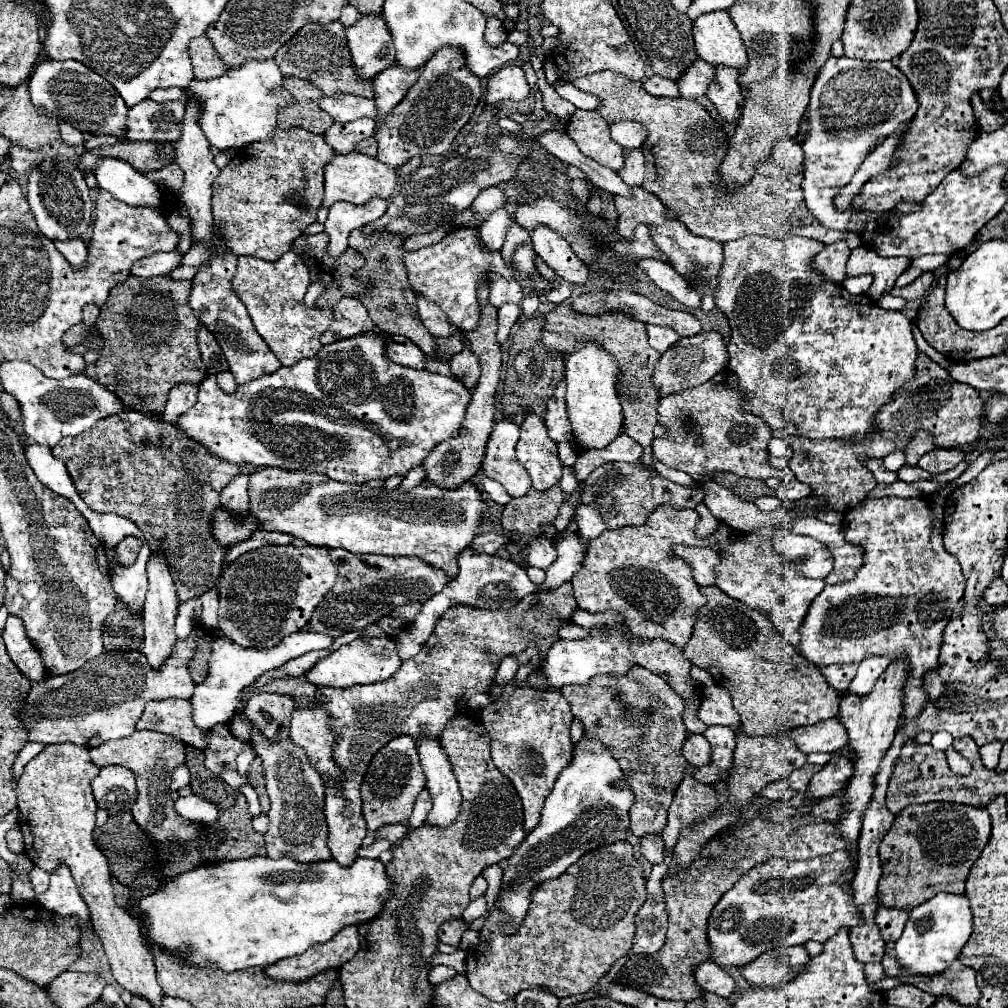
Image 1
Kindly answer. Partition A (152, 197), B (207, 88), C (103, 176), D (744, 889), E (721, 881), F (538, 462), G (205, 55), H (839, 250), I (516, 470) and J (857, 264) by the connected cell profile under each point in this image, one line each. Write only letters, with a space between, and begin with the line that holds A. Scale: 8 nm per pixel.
A C
B
D
E
F
G
H
I
J

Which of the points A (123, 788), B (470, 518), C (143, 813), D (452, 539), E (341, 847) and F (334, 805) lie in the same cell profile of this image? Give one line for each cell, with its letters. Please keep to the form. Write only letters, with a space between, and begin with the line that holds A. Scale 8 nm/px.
A
B D
C
E F

